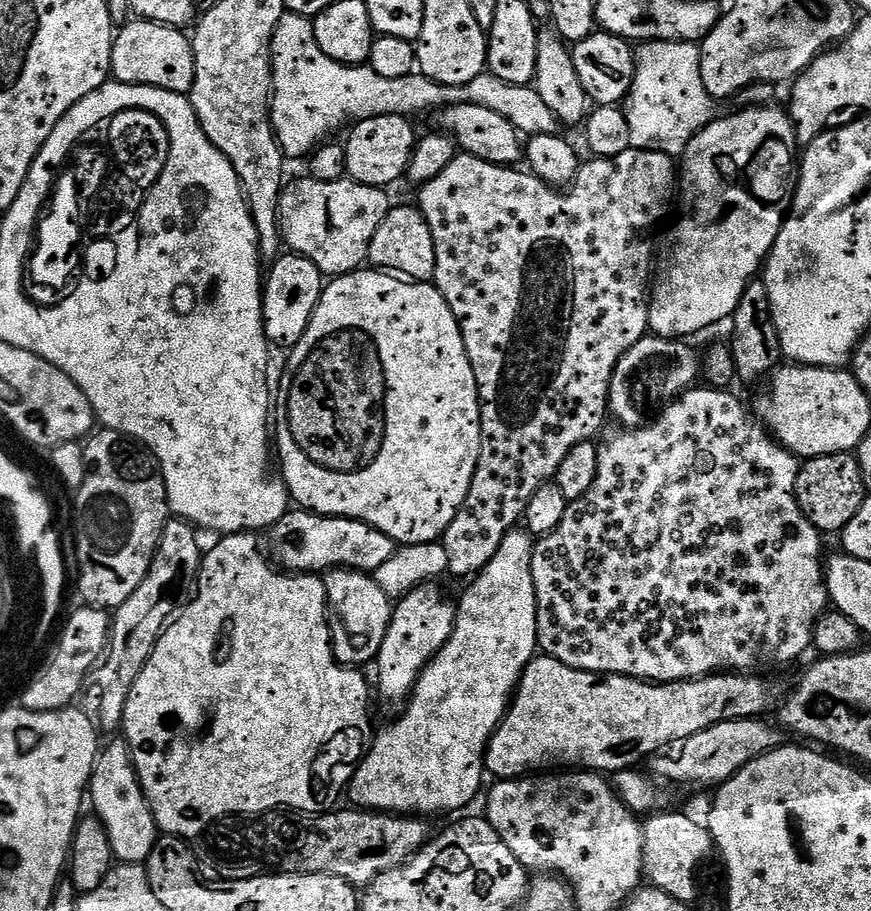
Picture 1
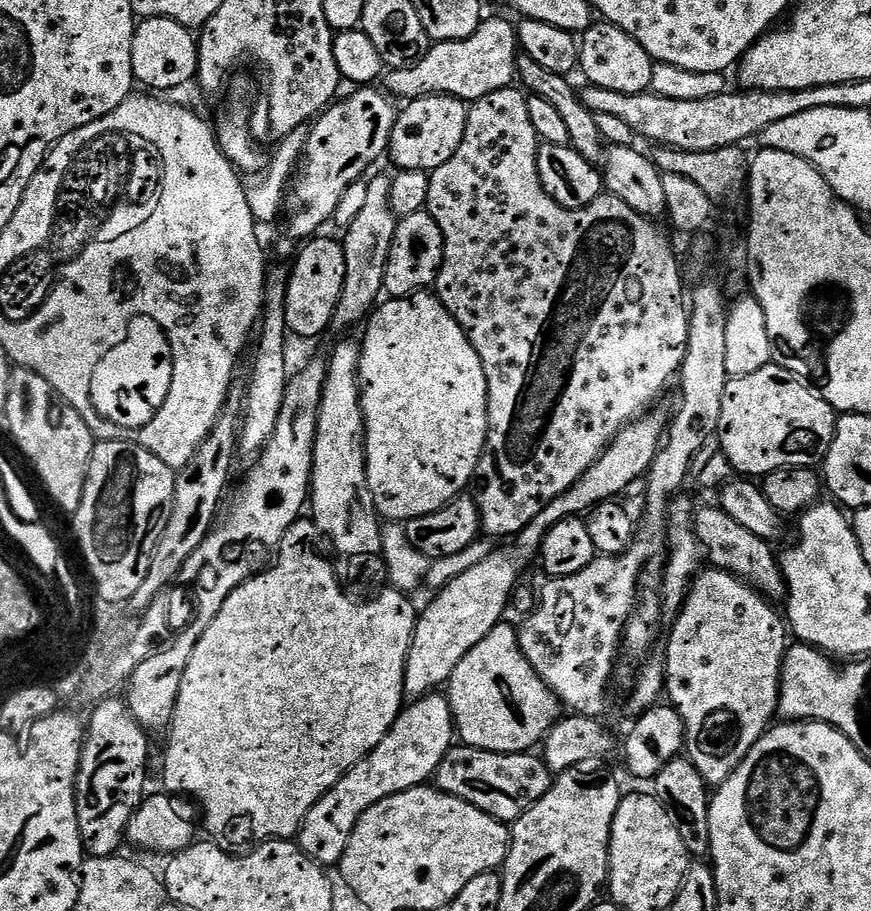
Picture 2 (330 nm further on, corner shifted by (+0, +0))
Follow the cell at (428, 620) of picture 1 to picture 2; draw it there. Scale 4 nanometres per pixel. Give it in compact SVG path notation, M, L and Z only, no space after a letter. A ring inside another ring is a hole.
M429 694L413 699L407 706L401 708L394 726L374 746L374 750L366 757L358 761L348 773L332 787L326 795L318 801L306 814L304 825L298 833L298 843L304 853L315 860L321 866L339 865L342 854L346 854L346 844L350 842L350 834L354 834L354 826L358 826L358 818L370 806L382 802L382 798L390 798L402 790L410 790L427 785L433 779L446 754L454 746L457 739L456 720L452 717L452 708L448 705L448 697L444 694Z

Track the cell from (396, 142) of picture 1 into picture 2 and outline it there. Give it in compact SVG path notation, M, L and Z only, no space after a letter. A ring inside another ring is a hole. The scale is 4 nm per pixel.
M422 96L411 101L408 109L401 111L396 117L396 125L392 131L390 160L397 164L397 169L409 172L432 173L438 166L450 162L466 134L468 126L469 105L457 100L455 96Z

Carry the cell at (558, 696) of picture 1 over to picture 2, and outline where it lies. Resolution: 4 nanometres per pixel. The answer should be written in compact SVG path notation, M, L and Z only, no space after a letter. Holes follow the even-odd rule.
M501 622L458 662L452 677L446 685L448 705L452 708L452 717L456 720L459 739L467 747L481 748L491 752L527 752L535 749L547 736L557 720L562 716L562 705L556 691L530 666L530 662L520 649L520 638L515 627Z

